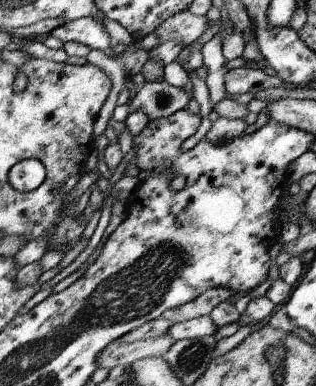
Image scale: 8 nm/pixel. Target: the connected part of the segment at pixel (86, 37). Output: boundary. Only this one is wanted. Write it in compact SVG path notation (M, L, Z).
M94 18L66 20L48 34L60 39L64 44L73 41L87 45L91 49L101 49L105 51L106 55L112 53L108 32Z

